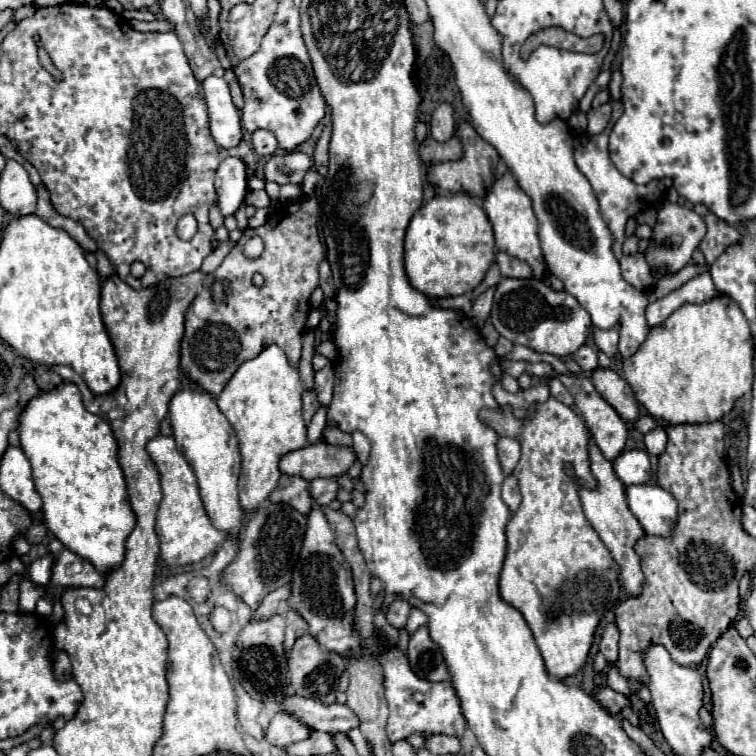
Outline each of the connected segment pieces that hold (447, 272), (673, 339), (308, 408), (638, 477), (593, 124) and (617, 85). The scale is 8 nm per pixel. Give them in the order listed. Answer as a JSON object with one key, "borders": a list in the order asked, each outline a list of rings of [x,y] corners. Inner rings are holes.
{"borders":[[[[469,193],[437,195],[413,215],[405,237],[405,269],[415,289],[429,297],[471,293],[495,261],[493,229],[483,207]]],[[[717,295],[703,305],[683,305],[669,315],[659,327],[653,327],[645,343],[627,359],[623,359],[623,377],[631,385],[637,401],[657,419],[679,423],[713,423],[727,415],[737,399],[751,391],[753,385],[753,341],[751,329],[739,305],[727,297]]],[[[307,389],[307,391],[303,393],[303,419],[309,423],[311,417],[313,417],[313,413],[315,413],[319,407],[321,407],[321,403],[317,401],[315,389]]],[[[639,449],[625,451],[619,459],[615,459],[613,469],[625,485],[639,485],[639,483],[651,481],[649,455],[645,451],[639,451]]],[[[605,103],[605,105],[601,105],[599,109],[591,109],[591,111],[587,113],[587,119],[589,119],[587,133],[591,133],[591,135],[601,133],[601,131],[607,127],[609,119],[611,119],[611,105]]],[[[616,70],[611,77],[611,83],[609,83],[609,93],[611,93],[611,101],[619,101],[621,99],[621,84],[622,74],[620,70]]]]}

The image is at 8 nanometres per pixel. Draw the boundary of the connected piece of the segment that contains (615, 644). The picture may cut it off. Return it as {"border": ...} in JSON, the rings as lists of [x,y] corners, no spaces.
{"border":[[[609,623],[605,629],[603,629],[603,637],[601,637],[601,645],[599,645],[599,651],[605,655],[607,663],[615,663],[617,661],[617,651],[619,651],[619,631],[613,623]]]}

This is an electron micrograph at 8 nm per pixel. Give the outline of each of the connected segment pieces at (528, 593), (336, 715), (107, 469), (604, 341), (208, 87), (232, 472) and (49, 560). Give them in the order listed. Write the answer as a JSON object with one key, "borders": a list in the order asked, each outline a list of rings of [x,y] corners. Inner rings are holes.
{"borders":[[[[549,397],[545,403],[535,403],[531,409],[535,411],[531,419],[517,419],[511,405],[481,409],[479,413],[481,421],[495,429],[499,437],[513,437],[521,443],[521,459],[515,467],[515,477],[519,481],[523,501],[507,525],[507,557],[501,571],[499,591],[509,605],[523,613],[529,629],[533,631],[549,675],[565,679],[569,675],[575,675],[583,667],[591,651],[597,625],[619,599],[619,565],[617,561],[613,561],[611,567],[609,549],[583,517],[579,487],[597,489],[597,479],[593,477],[589,467],[591,433],[587,425],[575,413],[575,409],[563,405],[553,397]],[[567,467],[573,469],[573,475],[567,473]]],[[[287,695],[279,707],[297,715],[305,725],[309,725],[315,731],[347,733],[359,727],[357,715],[347,705],[341,703],[321,705],[321,701],[309,701],[299,695]]],[[[75,383],[41,391],[19,419],[23,453],[33,469],[33,483],[43,499],[47,529],[73,553],[85,557],[97,573],[107,575],[125,559],[125,541],[135,529],[123,469],[117,461],[117,439],[107,421],[85,409]]],[[[615,325],[613,329],[597,329],[593,327],[593,339],[595,339],[595,345],[609,357],[613,357],[617,353],[617,341],[619,341],[619,325]]],[[[207,77],[203,81],[203,97],[209,109],[211,135],[221,147],[237,147],[243,131],[239,109],[233,105],[229,95],[229,85],[223,77]]],[[[177,391],[169,401],[169,413],[167,413],[173,429],[173,437],[177,441],[177,447],[183,451],[187,463],[193,467],[201,499],[205,503],[207,515],[211,517],[213,525],[217,529],[223,529],[231,535],[237,535],[241,531],[243,511],[239,505],[237,495],[237,479],[241,469],[241,457],[239,457],[239,445],[235,431],[227,417],[219,411],[215,399],[205,391]]],[[[47,551],[45,557],[37,559],[31,567],[29,567],[29,579],[35,585],[47,585],[49,577],[51,577],[51,567],[53,567],[53,553]]]]}

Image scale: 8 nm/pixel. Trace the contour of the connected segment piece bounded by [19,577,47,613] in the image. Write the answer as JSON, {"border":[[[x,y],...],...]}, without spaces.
{"border":[[[27,577],[21,579],[19,589],[21,589],[19,605],[21,605],[21,611],[27,611],[27,613],[33,613],[33,611],[35,611],[35,603],[37,603],[37,599],[45,597],[45,593],[47,593],[45,587],[35,587]]]}

